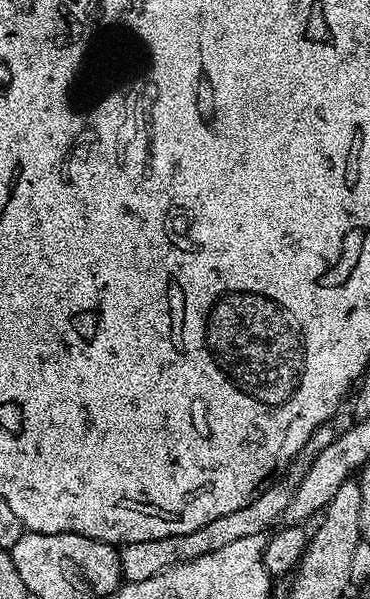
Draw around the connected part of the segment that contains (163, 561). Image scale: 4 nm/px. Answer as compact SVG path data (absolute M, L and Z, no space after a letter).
M333 423L320 425L311 435L311 439L307 439L300 453L289 462L287 472L284 474L285 481L274 480L268 487L262 488L247 507L231 515L222 515L220 519L207 523L207 527L199 527L199 531L191 531L187 535L171 535L163 539L151 539L120 546L122 578L125 581L151 579L162 573L164 569L180 565L182 561L194 561L211 551L219 551L219 547L227 547L227 543L235 543L235 539L243 539L247 535L256 533L264 534L265 529L269 528L272 530L278 524L276 521L281 516L283 518L286 516L289 506L293 503L293 493L297 490L297 484L303 479L313 460L327 447L327 443L335 443L338 432L338 426L333 426Z

